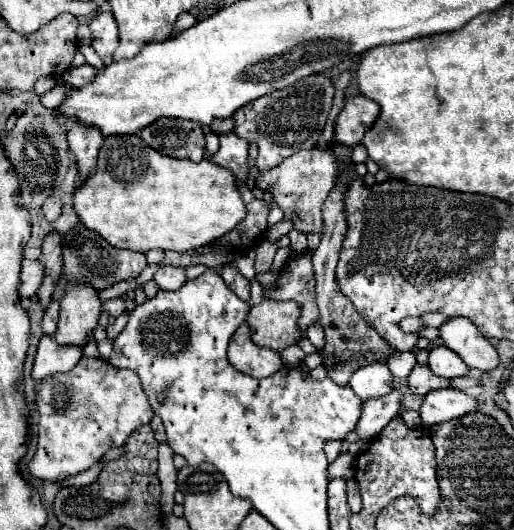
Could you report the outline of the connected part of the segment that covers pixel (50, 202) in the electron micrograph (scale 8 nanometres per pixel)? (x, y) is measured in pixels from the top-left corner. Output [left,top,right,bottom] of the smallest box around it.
[42,196,62,222]

